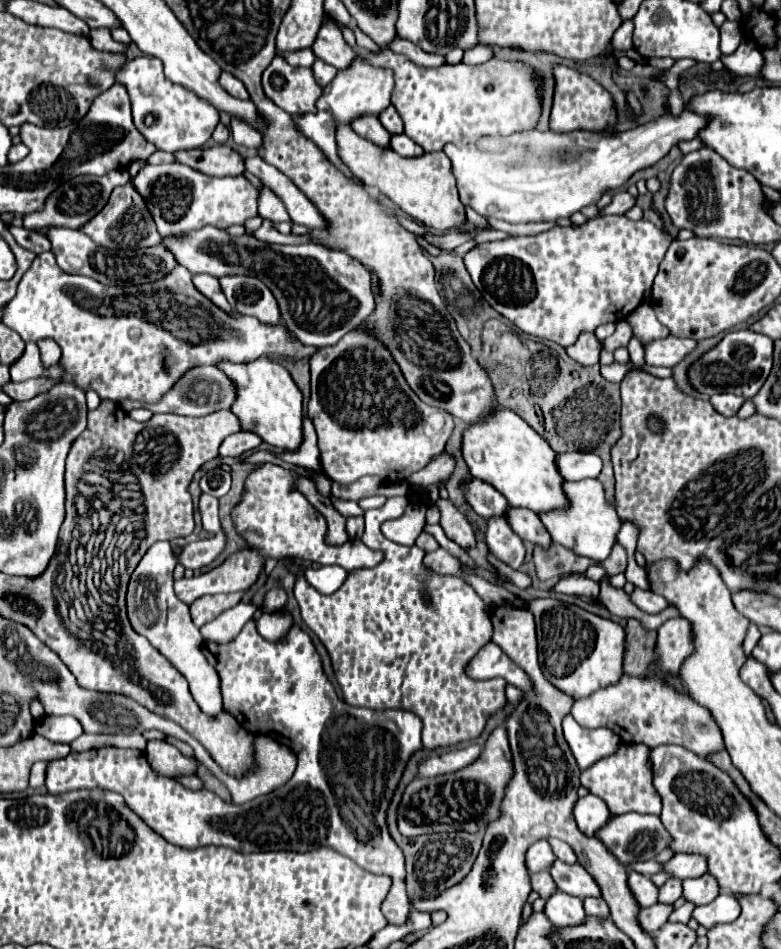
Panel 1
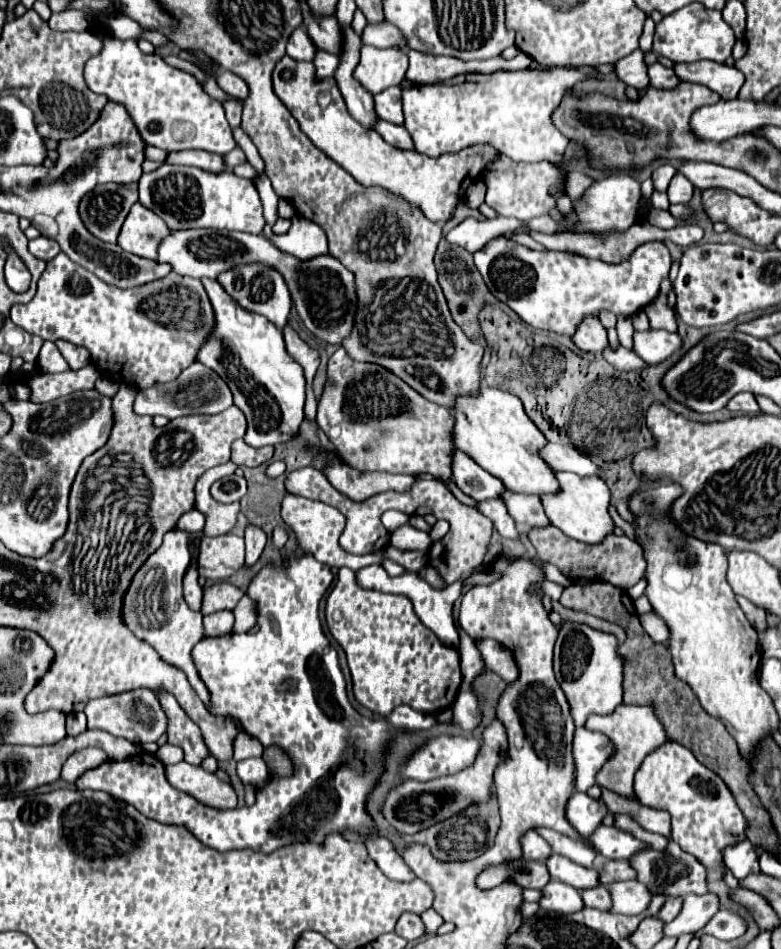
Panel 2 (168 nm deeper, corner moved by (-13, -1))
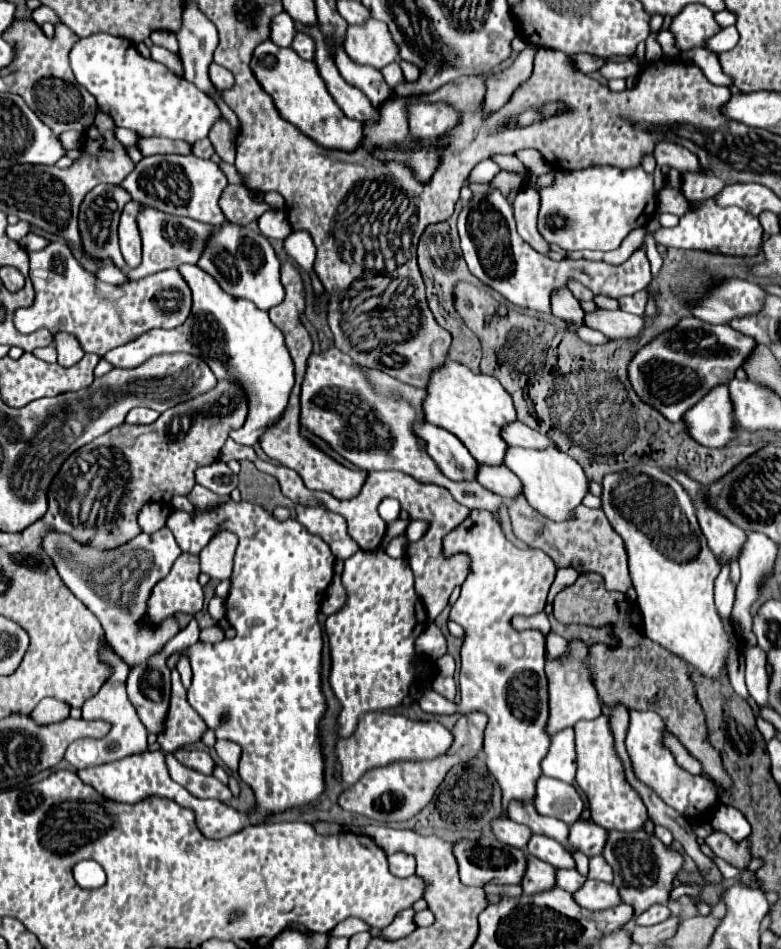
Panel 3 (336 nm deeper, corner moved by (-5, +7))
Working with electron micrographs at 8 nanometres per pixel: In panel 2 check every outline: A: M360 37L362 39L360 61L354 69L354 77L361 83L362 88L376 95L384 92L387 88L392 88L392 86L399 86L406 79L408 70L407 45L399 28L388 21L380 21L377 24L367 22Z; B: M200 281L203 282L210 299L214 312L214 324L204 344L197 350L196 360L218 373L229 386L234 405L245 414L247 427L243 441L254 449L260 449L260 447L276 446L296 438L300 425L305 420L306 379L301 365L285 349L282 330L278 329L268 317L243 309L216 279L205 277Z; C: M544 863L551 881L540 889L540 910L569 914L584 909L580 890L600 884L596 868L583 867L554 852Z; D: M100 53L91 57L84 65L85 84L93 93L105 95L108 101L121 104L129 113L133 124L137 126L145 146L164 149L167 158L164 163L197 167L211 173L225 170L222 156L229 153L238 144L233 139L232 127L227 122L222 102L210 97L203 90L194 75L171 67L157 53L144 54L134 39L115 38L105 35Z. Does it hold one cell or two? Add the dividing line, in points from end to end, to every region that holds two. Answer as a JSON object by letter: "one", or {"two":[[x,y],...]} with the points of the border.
{"A":{"two":[[362,44],[371,44],[379,47],[395,45],[406,50]]},"B":"one","C":{"two":[[551,880],[565,882],[579,890]]},"D":{"two":[[167,152],[181,149],[201,149],[215,152],[221,156]]}}

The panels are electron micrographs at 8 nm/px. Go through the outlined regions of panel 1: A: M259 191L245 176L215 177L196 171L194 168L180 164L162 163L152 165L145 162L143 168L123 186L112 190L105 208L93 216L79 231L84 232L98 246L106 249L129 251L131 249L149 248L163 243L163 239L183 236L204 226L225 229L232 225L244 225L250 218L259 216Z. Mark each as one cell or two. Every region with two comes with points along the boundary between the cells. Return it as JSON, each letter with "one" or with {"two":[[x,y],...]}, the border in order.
{"A":{"two":[[132,178],[133,186],[143,198],[147,209],[151,213],[157,232],[163,238]]}}

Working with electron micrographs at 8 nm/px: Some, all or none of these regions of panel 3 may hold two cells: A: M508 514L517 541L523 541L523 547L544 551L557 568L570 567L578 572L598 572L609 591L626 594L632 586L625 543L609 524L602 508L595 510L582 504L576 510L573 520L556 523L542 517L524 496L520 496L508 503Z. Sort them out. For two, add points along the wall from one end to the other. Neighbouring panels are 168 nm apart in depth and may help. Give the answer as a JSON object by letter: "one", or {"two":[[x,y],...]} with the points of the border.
{"A":"one"}

